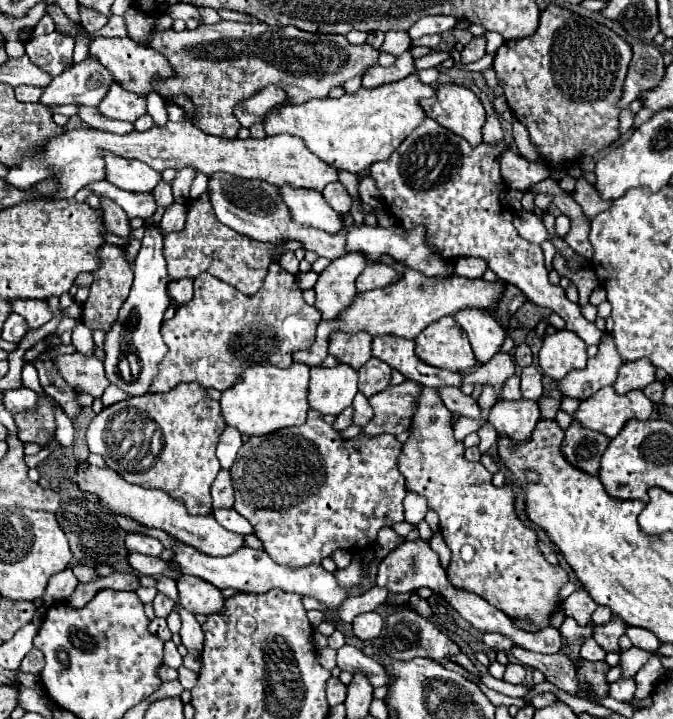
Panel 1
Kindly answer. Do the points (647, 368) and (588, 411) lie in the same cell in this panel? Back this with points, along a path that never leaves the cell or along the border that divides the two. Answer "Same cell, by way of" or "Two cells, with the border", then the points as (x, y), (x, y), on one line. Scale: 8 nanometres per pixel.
Two cells, with the border (613, 385), (615, 392), (620, 395), (628, 394), (629, 392), (635, 390), (643, 391)

